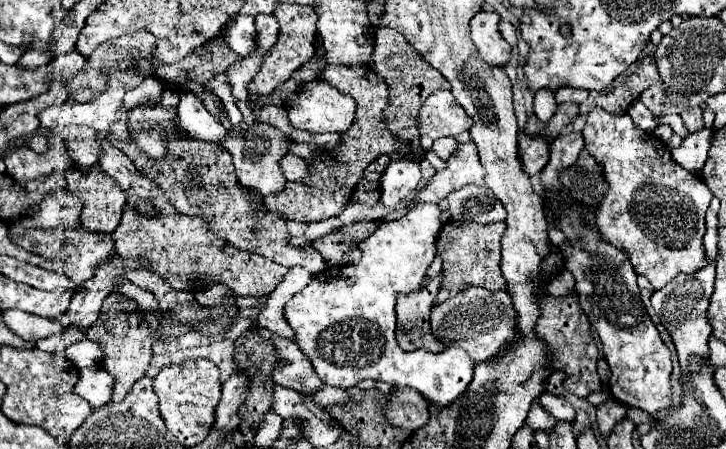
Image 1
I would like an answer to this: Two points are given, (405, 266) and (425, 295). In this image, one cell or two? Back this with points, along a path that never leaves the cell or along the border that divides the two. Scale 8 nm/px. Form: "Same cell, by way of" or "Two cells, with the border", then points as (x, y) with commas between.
Two cells, with the border (426, 276), (423, 277), (421, 286), (417, 291), (396, 296), (395, 335), (397, 342)

